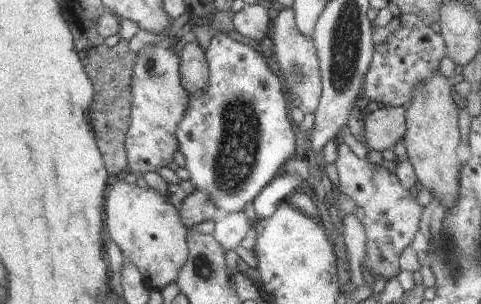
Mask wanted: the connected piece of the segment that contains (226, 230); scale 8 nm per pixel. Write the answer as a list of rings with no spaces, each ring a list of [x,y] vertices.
[[[235,212],[226,214],[221,220],[215,223],[213,238],[217,240],[219,246],[225,250],[235,250],[240,246],[245,235],[251,230],[251,220],[245,216],[245,212]]]

